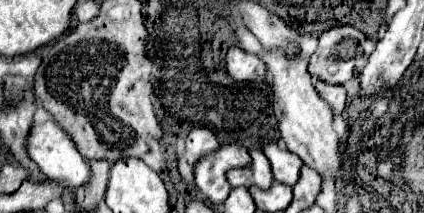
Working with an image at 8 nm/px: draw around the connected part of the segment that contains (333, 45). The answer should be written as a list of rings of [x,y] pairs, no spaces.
[[[336,26],[320,36],[316,52],[310,56],[308,72],[326,84],[344,84],[352,78],[356,60],[360,58],[358,40],[362,34],[350,26]]]

